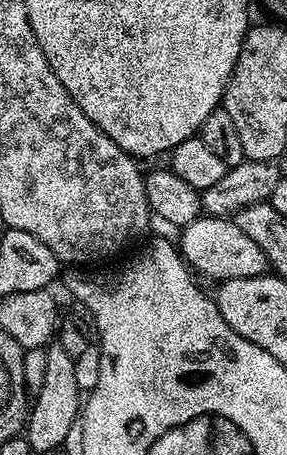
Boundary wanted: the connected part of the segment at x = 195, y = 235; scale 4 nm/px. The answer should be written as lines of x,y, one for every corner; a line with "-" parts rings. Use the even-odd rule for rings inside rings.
200,214
192,224
182,229
177,240
177,247
183,259
186,260
188,268
194,270
200,277
202,277
201,275
209,276
215,280
214,282
232,280
233,278
266,276
269,272
265,250
261,250
261,246
257,246
257,242
253,242
253,238
249,238
249,234
245,234
245,230
241,230
241,226
237,226
234,219
231,218

